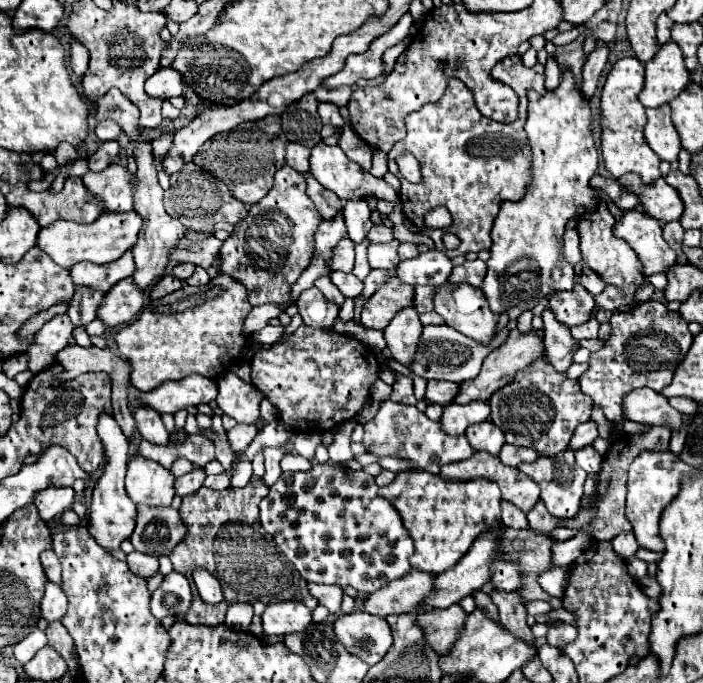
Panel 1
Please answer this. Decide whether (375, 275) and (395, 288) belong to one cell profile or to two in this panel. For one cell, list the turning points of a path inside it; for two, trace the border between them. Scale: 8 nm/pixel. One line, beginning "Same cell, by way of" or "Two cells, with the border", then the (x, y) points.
Two cells, with the border (365, 300), (370, 298), (380, 286), (383, 286), (389, 280), (389, 277), (397, 277)

